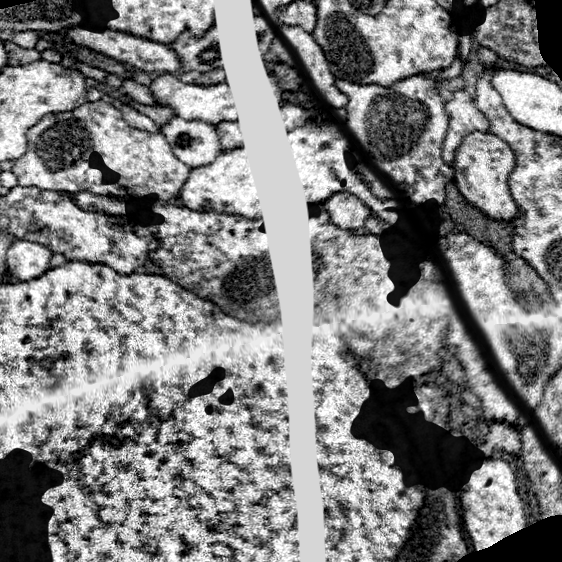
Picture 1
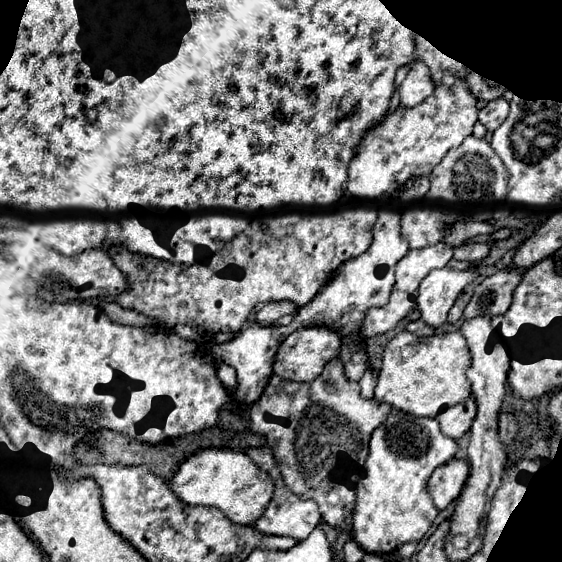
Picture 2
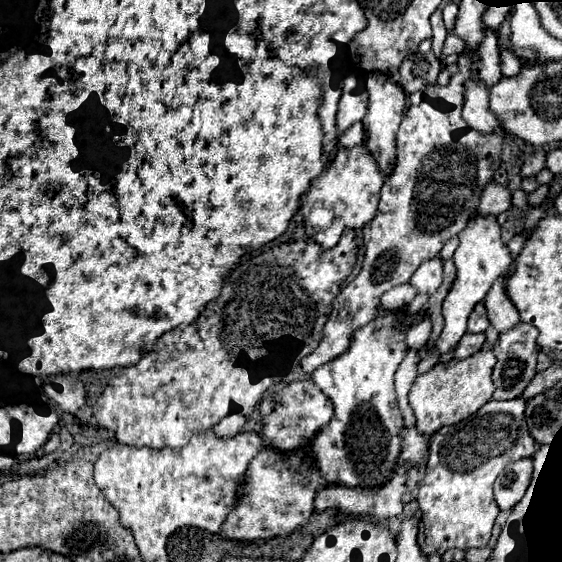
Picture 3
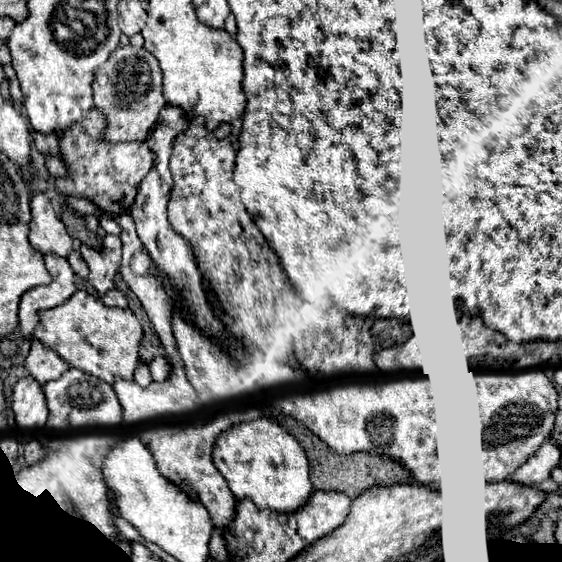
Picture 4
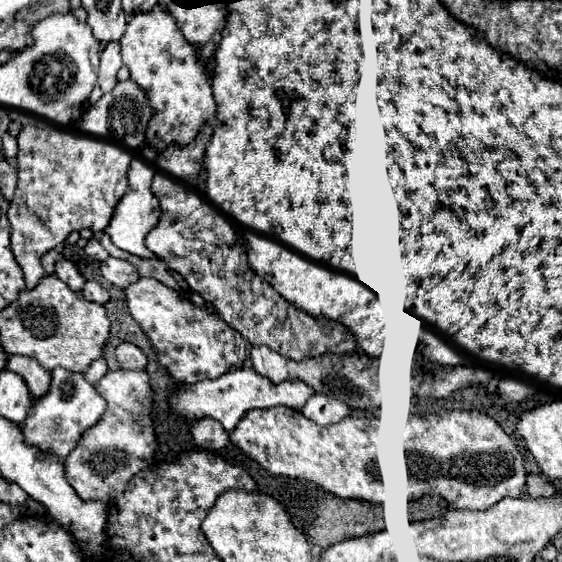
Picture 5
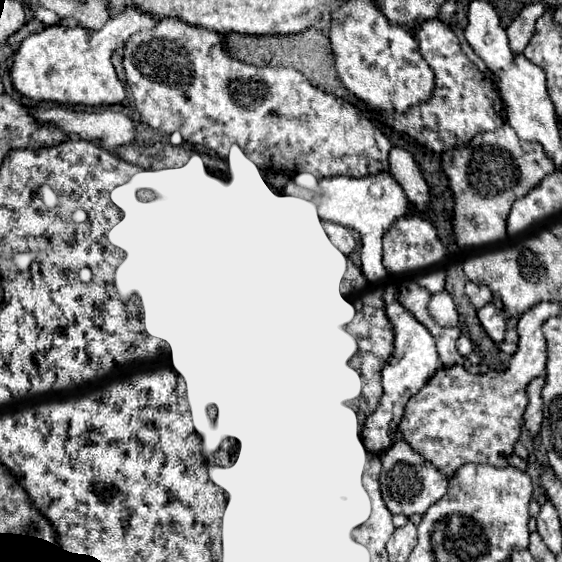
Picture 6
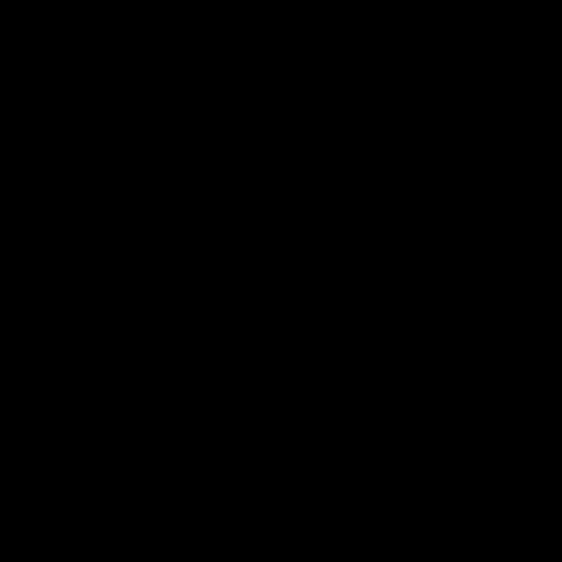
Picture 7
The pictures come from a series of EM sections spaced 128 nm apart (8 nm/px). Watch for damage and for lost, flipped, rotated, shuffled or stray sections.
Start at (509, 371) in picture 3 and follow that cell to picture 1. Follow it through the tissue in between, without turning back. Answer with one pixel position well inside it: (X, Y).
(213, 51)

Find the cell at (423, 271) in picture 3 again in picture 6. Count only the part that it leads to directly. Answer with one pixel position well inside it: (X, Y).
(442, 308)

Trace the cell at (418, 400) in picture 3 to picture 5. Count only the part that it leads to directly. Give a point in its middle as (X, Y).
(51, 323)

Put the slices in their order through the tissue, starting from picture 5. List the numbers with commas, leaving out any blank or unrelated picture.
5, 6, 4, 2, 1, 3

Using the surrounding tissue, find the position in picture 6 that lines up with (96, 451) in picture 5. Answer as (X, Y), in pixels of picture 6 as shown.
(515, 181)

